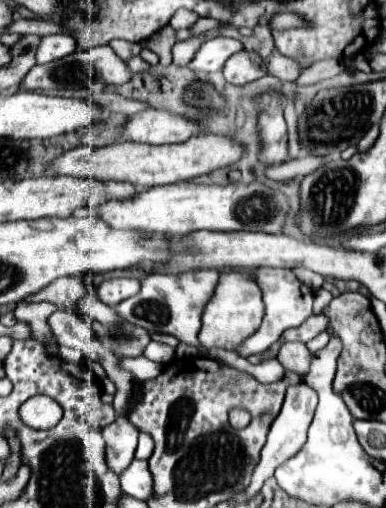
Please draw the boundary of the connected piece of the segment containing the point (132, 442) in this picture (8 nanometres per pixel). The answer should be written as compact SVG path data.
M119 416L115 422L101 430L101 436L107 442L107 466L119 474L133 460L139 432L135 426L131 426L127 416Z

